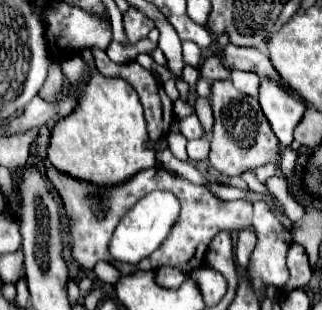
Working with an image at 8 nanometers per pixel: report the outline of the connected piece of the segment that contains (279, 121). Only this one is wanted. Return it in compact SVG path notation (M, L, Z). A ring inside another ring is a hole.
M262 80L260 84L260 94L258 94L260 106L274 130L274 134L278 136L280 144L284 146L284 156L282 156L282 172L286 178L290 178L294 174L294 166L296 166L296 150L292 150L292 142L294 142L294 128L300 124L306 108L300 104L300 100L296 100L294 96L288 96L278 84L270 82L270 80Z

